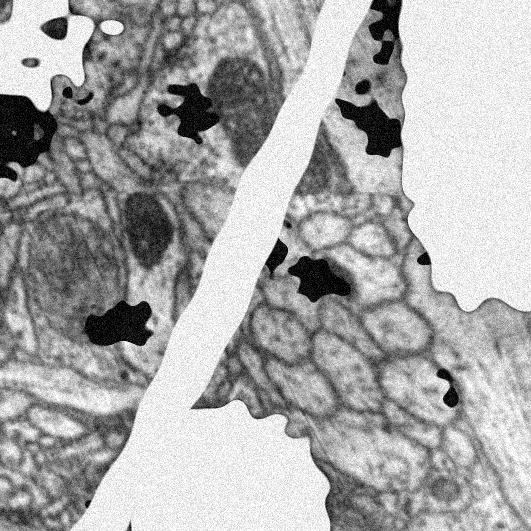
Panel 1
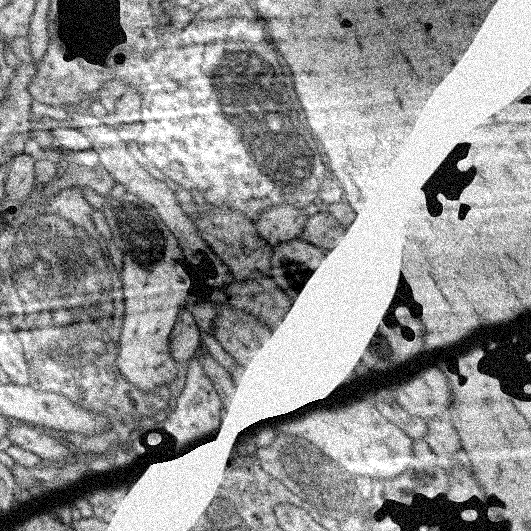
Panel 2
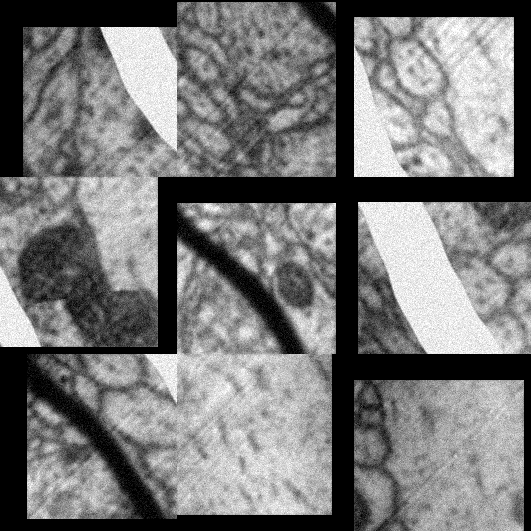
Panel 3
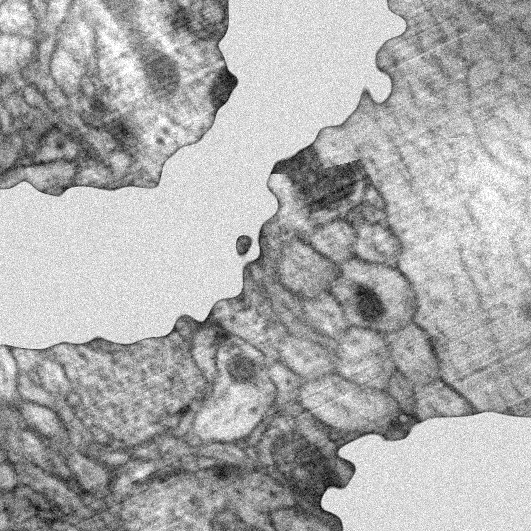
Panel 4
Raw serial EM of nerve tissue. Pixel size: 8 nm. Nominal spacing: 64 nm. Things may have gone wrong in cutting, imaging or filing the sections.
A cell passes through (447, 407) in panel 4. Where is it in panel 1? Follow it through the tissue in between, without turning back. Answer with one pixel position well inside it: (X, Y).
(414, 383)

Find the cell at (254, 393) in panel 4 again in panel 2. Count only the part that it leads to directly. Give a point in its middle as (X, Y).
(195, 419)

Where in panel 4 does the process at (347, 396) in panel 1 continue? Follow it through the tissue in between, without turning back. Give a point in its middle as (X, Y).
(362, 356)

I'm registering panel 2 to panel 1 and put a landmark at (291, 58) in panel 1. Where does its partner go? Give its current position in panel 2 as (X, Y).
(306, 59)

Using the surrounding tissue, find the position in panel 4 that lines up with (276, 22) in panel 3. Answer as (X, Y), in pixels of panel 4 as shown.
(126, 376)

